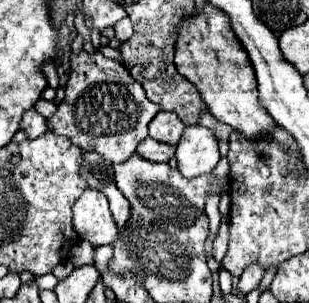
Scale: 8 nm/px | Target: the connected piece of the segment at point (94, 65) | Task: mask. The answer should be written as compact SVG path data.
M82 50L70 56L66 98L48 120L48 128L68 136L82 150L98 152L108 162L122 162L130 158L148 136L148 124L158 112L160 108L146 98L144 88L130 76L122 62L106 58L102 52L88 54Z

